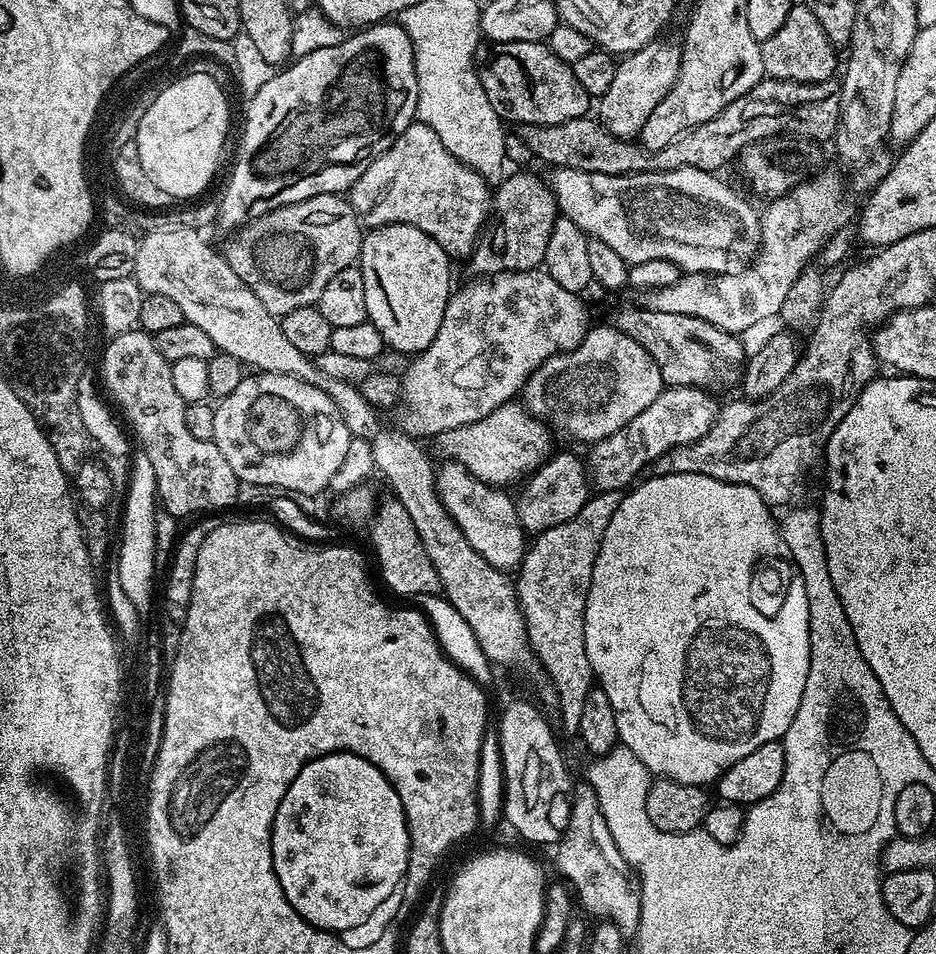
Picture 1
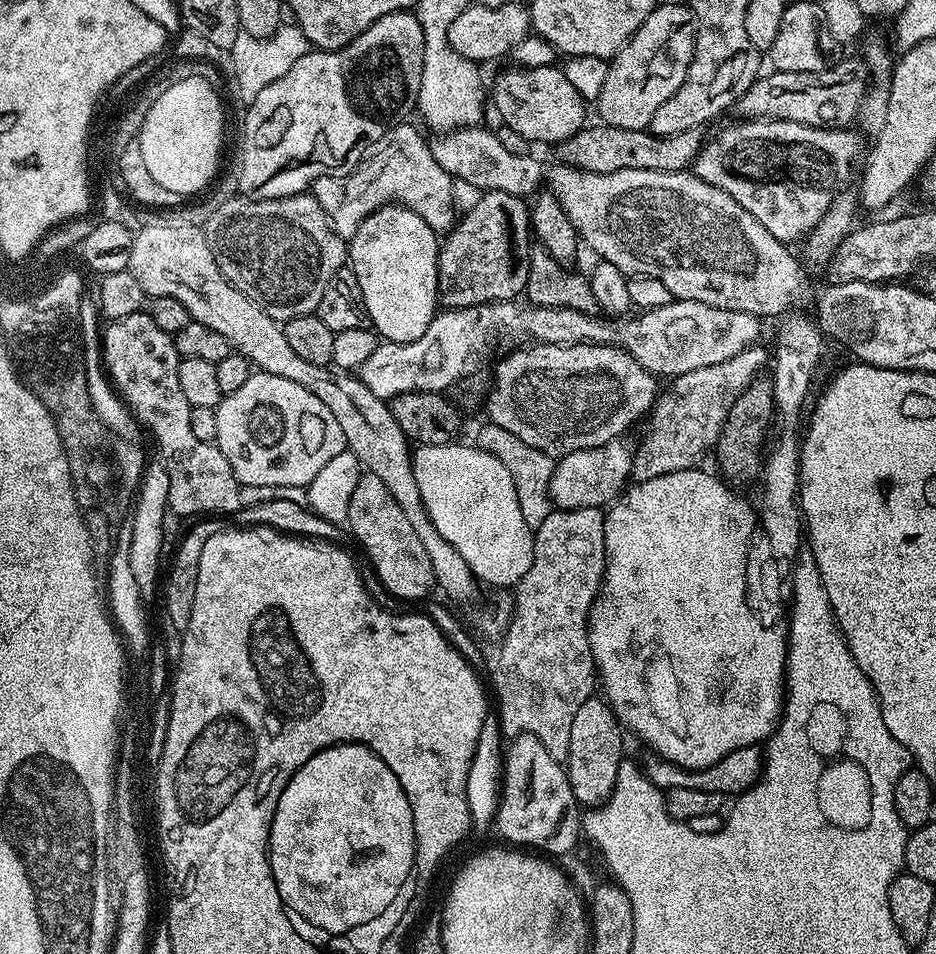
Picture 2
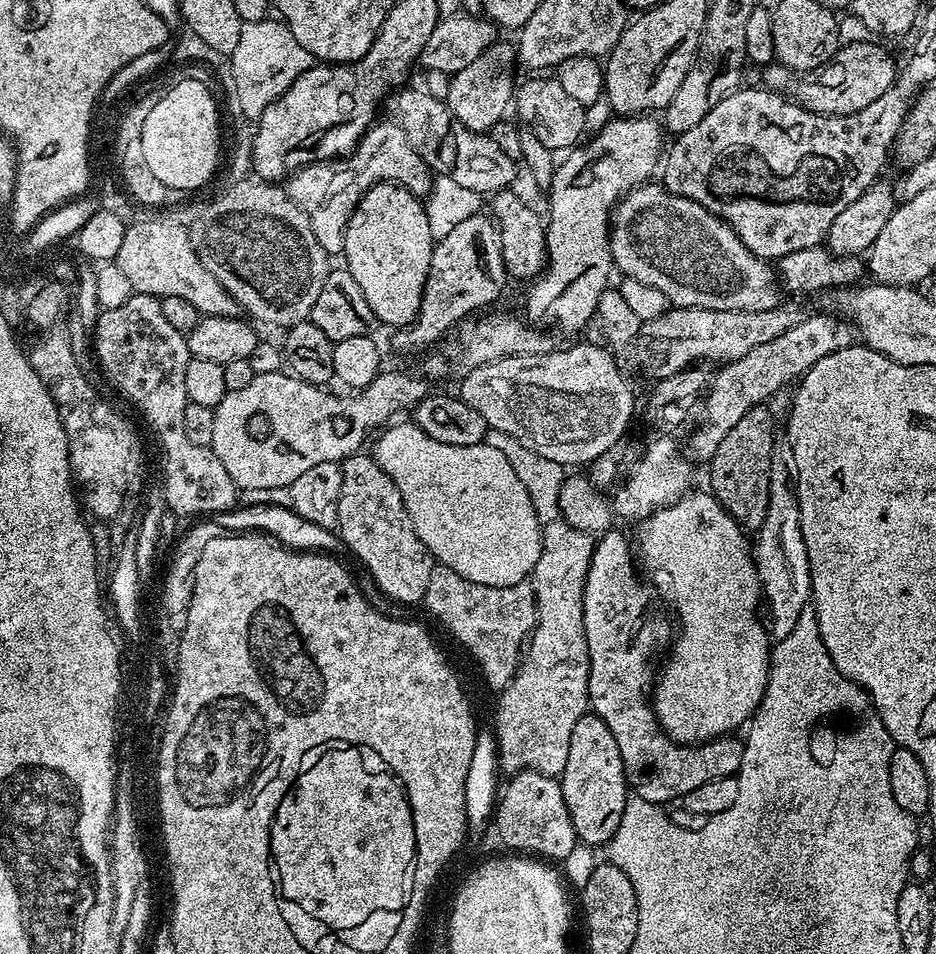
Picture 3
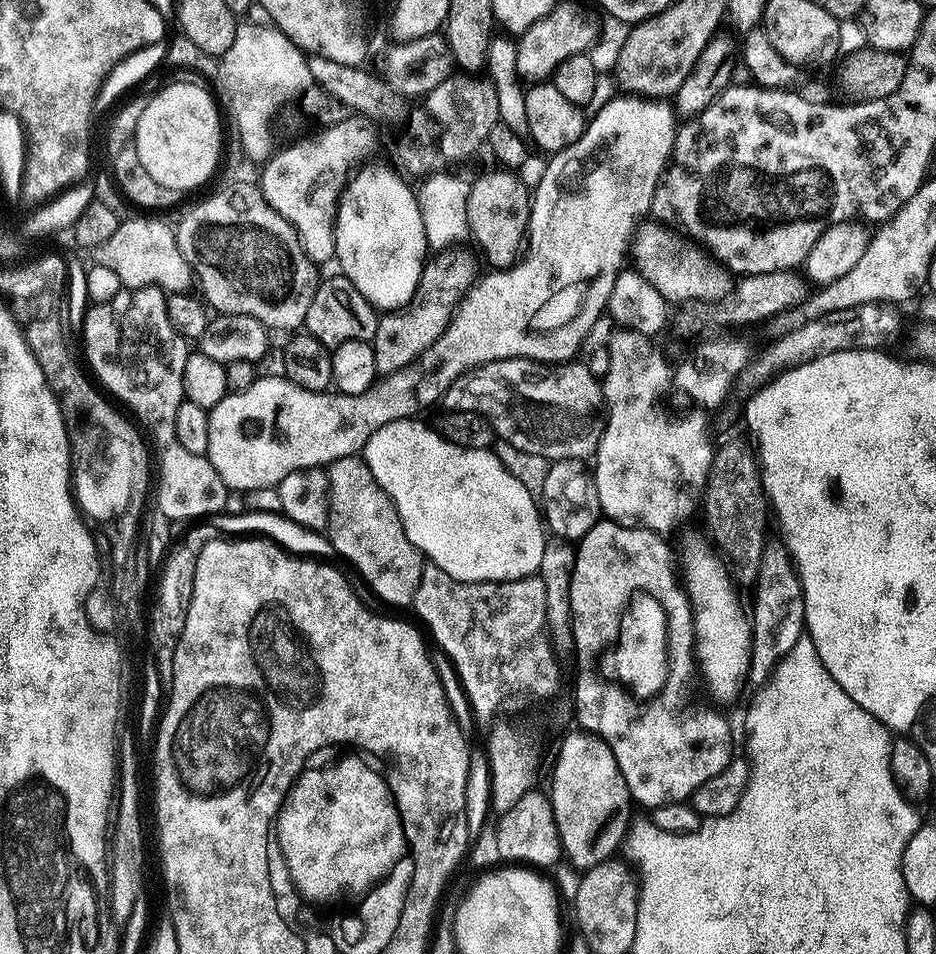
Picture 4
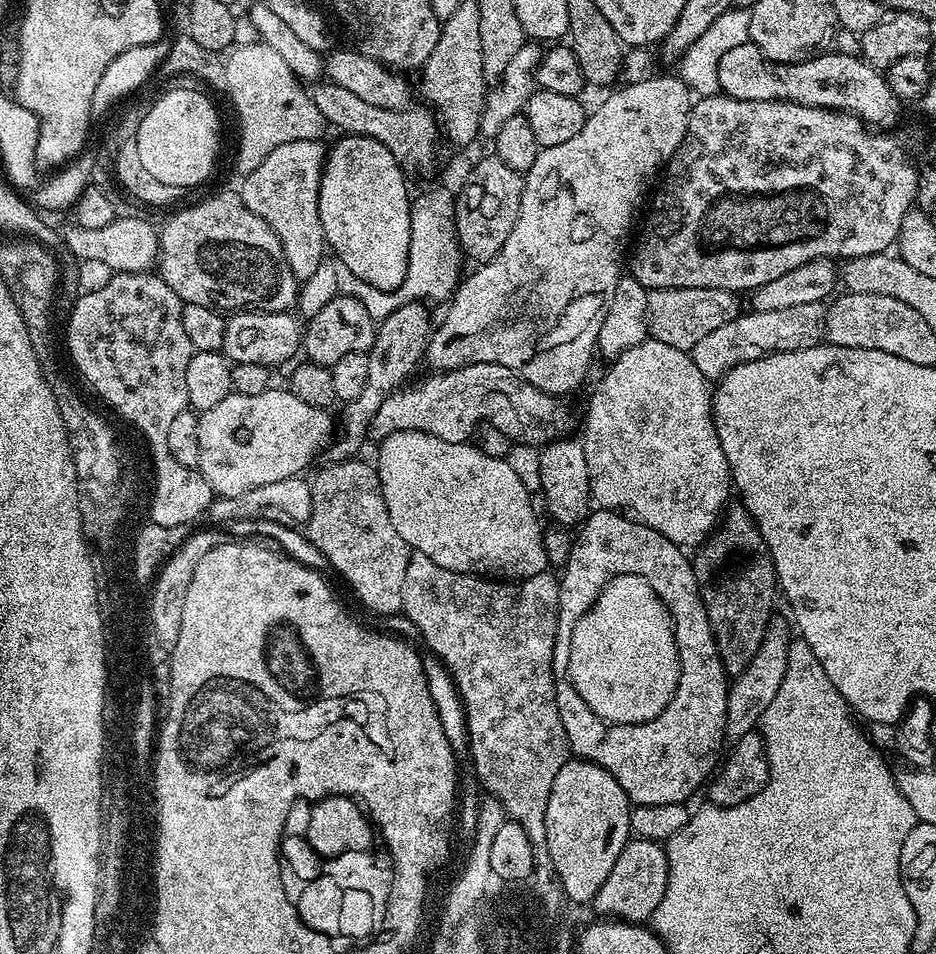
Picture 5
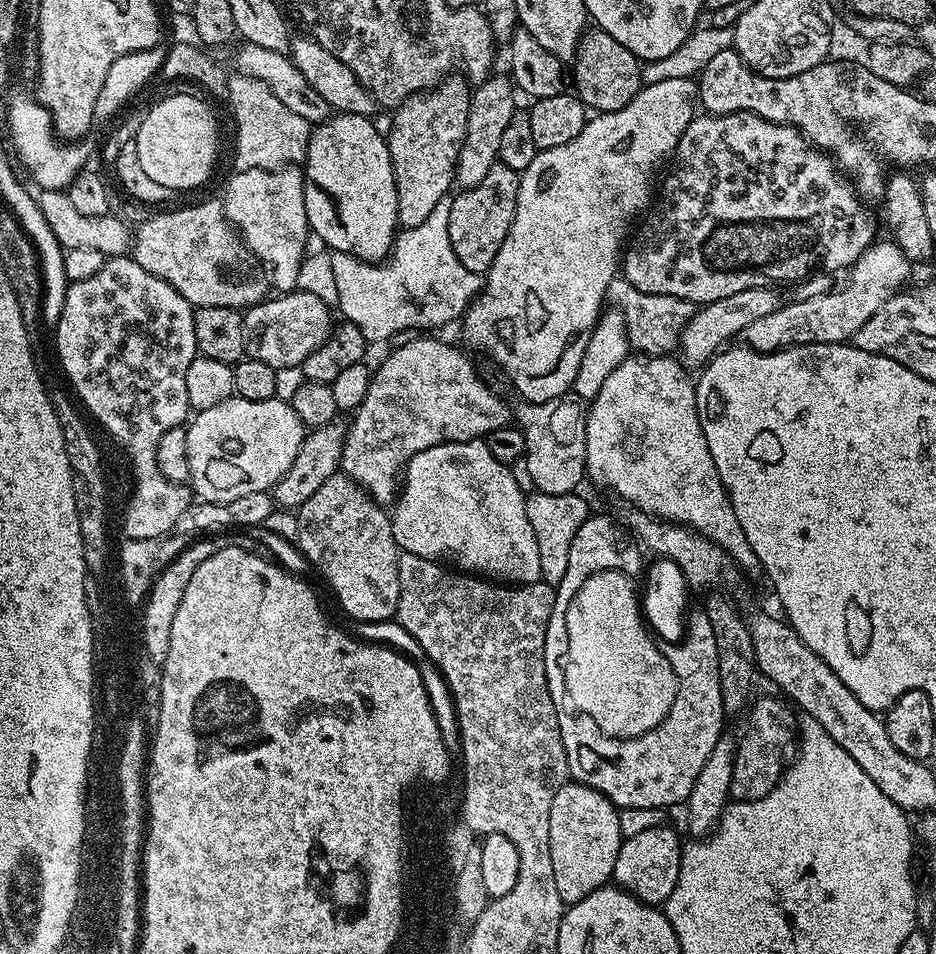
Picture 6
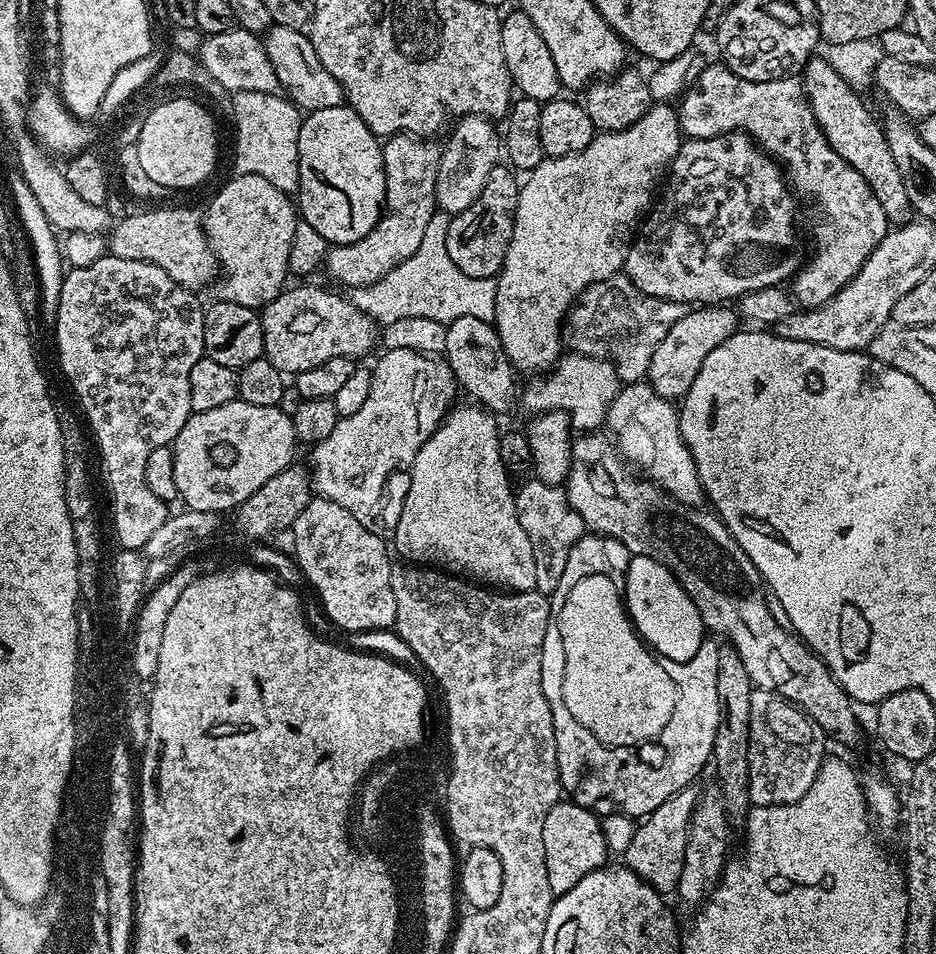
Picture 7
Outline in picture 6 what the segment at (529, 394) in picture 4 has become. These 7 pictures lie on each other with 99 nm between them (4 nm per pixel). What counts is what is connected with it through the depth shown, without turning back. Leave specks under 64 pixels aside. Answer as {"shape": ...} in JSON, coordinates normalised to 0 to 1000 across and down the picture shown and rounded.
{"shape":[[[457,350],[446,352],[449,352],[446,356],[436,356],[428,365],[421,366],[407,379],[406,387],[397,390],[391,417],[379,429],[377,436],[380,437],[372,444],[372,458],[365,472],[363,488],[366,498],[373,499],[407,530],[420,527],[419,502],[428,498],[429,492],[442,476],[481,461],[517,459],[529,449],[537,449],[541,444],[541,440],[534,437],[538,432],[537,423],[517,404],[507,384],[485,362],[474,356],[460,356]]]}

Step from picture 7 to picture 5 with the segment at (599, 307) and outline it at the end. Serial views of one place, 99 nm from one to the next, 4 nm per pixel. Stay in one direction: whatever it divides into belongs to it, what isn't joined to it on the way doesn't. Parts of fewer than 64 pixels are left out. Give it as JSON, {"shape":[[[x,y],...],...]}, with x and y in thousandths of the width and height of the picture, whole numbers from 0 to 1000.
{"shape":[[[698,302],[692,306],[691,351],[698,356],[738,370],[746,354],[754,354],[759,346],[776,342],[776,338],[793,326],[792,311],[766,302]]]}

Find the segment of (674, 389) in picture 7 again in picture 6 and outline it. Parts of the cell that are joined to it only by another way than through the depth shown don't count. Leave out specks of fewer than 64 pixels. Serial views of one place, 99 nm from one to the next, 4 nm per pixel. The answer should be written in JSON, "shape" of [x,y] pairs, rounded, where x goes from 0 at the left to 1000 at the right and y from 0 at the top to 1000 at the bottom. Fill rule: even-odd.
{"shape":[[[806,300],[801,304],[792,304],[790,308],[780,308],[777,312],[767,312],[767,317],[759,317],[747,322],[741,333],[731,343],[726,351],[724,373],[731,386],[751,387],[777,358],[790,353],[791,348],[797,346],[797,342],[801,342],[810,333],[827,329],[827,325],[835,318],[833,306],[834,303],[829,300],[824,302]],[[782,354],[783,356],[780,356]]]}

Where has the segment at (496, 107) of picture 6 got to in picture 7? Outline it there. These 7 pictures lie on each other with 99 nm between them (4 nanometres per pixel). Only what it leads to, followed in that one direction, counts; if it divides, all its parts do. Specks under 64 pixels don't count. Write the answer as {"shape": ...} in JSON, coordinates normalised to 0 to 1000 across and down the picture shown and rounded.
{"shape":[[[493,122],[486,127],[487,135],[479,143],[479,148],[473,148],[472,158],[470,161],[470,169],[468,170],[468,187],[466,188],[466,217],[469,221],[478,222],[480,224],[486,224],[498,220],[498,216],[502,216],[502,212],[506,212],[506,208],[511,208],[511,203],[515,203],[515,195],[519,195],[519,186],[522,184],[524,178],[528,178],[528,174],[535,167],[536,164],[536,143],[530,134],[525,125],[520,122]]]}

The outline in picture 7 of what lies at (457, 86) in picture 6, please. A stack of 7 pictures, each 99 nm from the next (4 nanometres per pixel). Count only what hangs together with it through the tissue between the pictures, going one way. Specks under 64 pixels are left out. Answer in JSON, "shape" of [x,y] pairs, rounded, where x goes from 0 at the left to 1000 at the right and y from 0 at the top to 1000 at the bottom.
{"shape":[[[426,138],[424,143],[413,144],[408,151],[408,170],[412,182],[412,203],[406,224],[406,232],[382,254],[377,256],[361,256],[351,259],[348,265],[348,281],[350,285],[363,298],[369,298],[375,304],[387,298],[399,298],[404,296],[421,279],[434,275],[447,258],[451,258],[451,245],[455,245],[455,237],[459,229],[468,220],[466,217],[466,188],[468,187],[468,170],[472,158],[469,150],[462,145],[450,145],[437,143],[435,138]]]}

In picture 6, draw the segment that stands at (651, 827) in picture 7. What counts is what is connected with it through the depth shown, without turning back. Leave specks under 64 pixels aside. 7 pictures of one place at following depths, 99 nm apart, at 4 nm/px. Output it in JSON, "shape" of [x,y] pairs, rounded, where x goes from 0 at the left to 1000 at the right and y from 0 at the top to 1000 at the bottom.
{"shape":[[[708,863],[699,869],[687,870],[686,874],[668,879],[656,904],[654,922],[688,948],[708,950],[716,937],[720,937],[720,929],[724,929],[729,884],[726,885],[725,874],[714,867],[713,863]]]}

